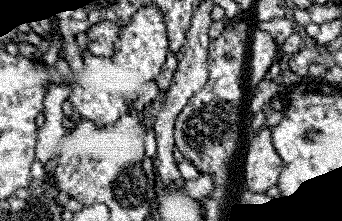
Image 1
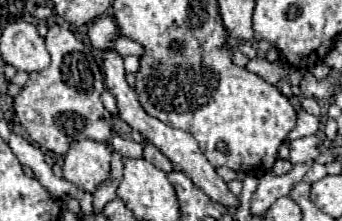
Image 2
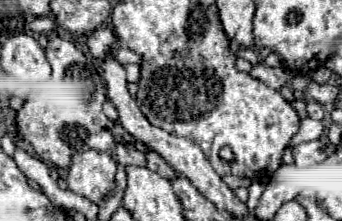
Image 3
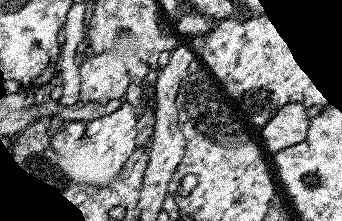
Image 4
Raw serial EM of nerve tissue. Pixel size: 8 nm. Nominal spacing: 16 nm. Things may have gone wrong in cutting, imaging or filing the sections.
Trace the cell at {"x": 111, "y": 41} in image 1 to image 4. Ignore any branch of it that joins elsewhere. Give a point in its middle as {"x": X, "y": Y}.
{"x": 66, "y": 142}

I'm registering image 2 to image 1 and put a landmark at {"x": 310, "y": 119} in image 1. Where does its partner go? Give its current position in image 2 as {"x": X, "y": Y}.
{"x": 297, "y": 28}

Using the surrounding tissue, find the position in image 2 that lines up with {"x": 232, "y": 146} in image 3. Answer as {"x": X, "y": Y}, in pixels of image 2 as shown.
{"x": 228, "y": 139}

